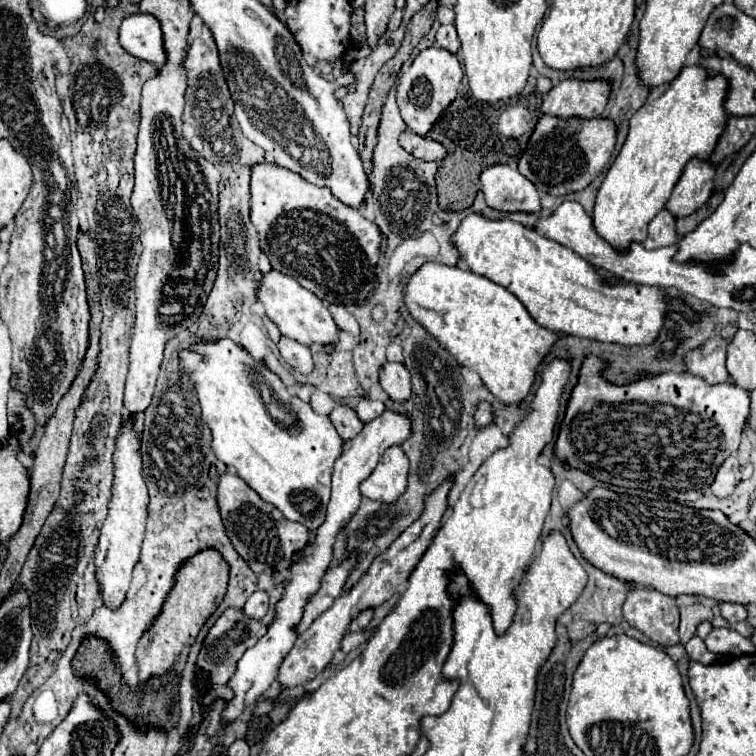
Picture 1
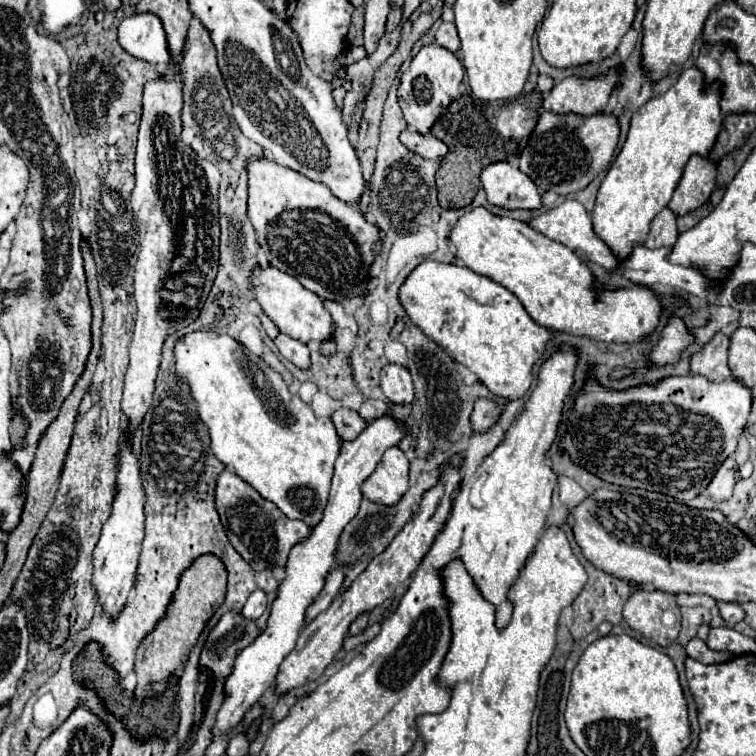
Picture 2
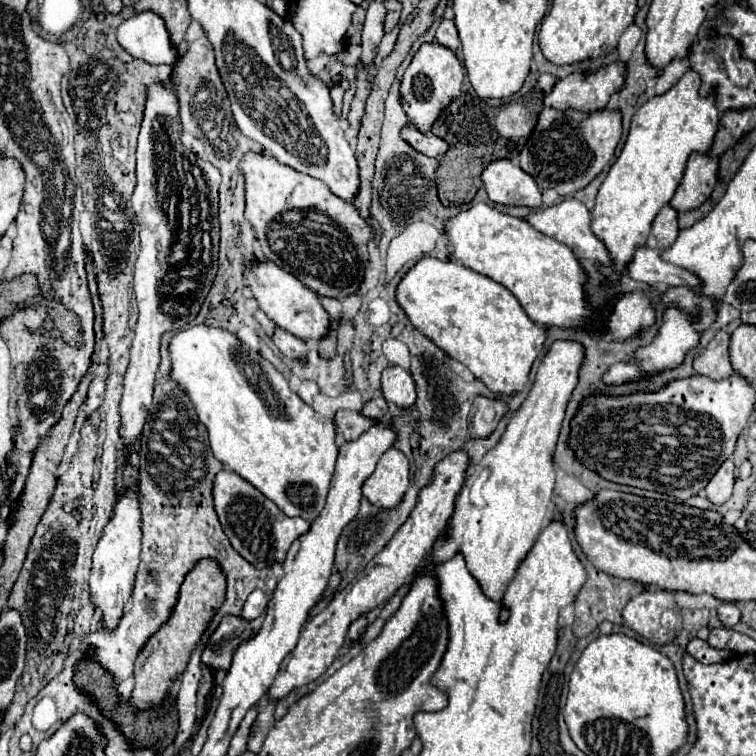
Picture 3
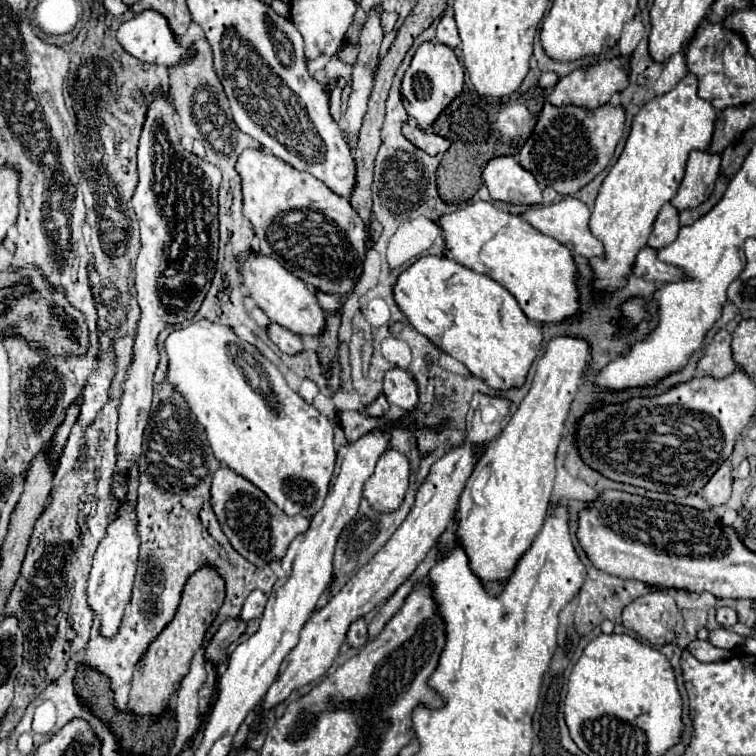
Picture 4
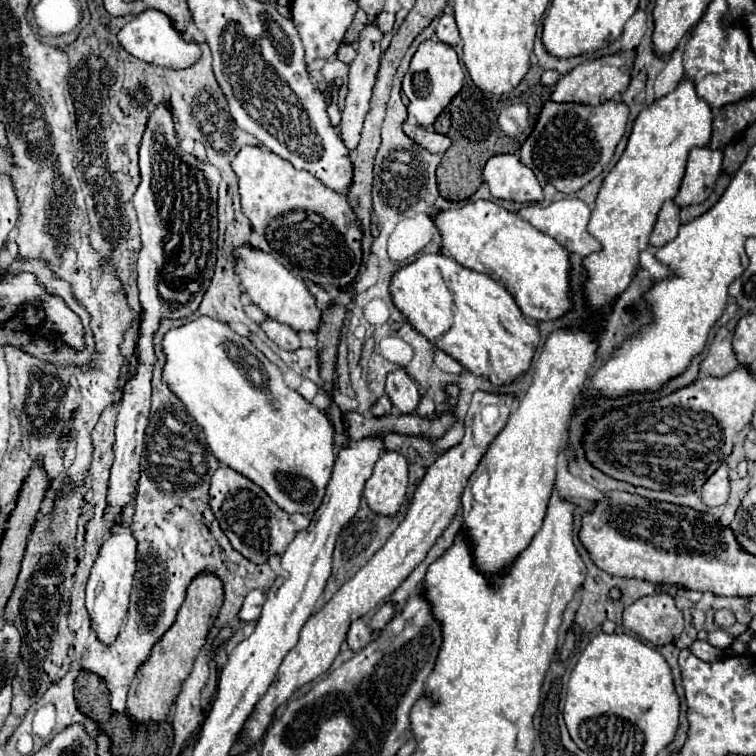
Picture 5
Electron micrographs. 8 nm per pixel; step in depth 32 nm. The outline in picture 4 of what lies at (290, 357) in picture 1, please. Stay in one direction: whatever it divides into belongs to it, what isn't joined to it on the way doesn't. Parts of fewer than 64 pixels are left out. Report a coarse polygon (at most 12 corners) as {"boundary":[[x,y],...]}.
{"boundary":[[268,326],[268,336],[284,354],[304,350],[300,336],[278,326]]}

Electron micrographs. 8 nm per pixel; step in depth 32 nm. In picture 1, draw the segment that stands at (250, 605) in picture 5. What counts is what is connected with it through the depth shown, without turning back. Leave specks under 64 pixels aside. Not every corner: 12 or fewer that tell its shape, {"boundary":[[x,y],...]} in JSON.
{"boundary":[[254,592],[244,604],[244,614],[260,620],[266,616],[270,596]]}

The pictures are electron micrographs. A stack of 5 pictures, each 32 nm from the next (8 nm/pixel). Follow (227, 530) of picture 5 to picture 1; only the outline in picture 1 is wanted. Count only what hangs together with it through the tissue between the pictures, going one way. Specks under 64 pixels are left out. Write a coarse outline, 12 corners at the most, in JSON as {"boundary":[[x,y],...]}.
{"boundary":[[234,472],[218,504],[252,572],[288,570],[310,532]]}

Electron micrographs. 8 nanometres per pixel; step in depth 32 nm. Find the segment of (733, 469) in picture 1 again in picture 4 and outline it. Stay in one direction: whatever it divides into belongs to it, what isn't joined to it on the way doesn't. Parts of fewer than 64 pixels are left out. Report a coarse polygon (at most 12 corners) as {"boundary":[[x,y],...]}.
{"boundary":[[726,460],[702,488],[710,506],[732,494],[732,464]]}

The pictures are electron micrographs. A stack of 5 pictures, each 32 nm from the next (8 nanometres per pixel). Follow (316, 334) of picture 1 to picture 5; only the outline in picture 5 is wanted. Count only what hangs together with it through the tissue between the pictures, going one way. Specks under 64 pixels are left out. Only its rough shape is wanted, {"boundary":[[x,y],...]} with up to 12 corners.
{"boundary":[[238,248],[236,272],[266,316],[316,332],[322,310],[272,254]]}

